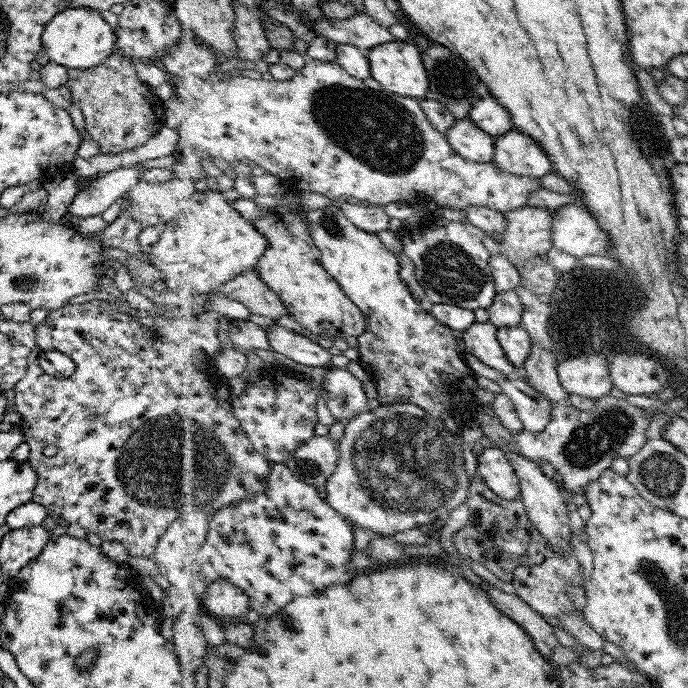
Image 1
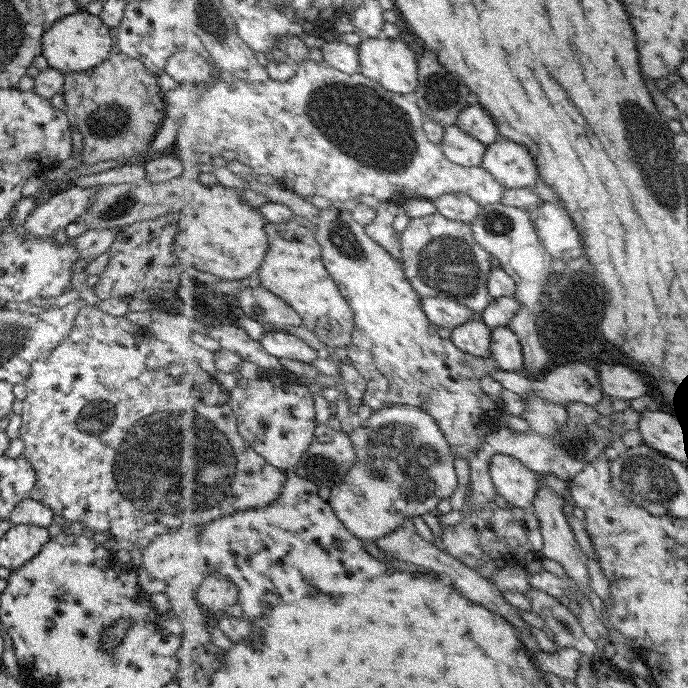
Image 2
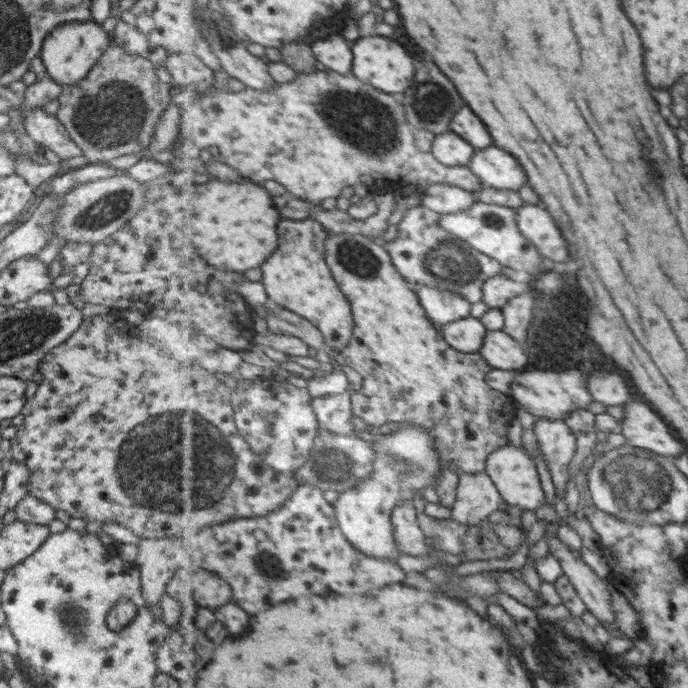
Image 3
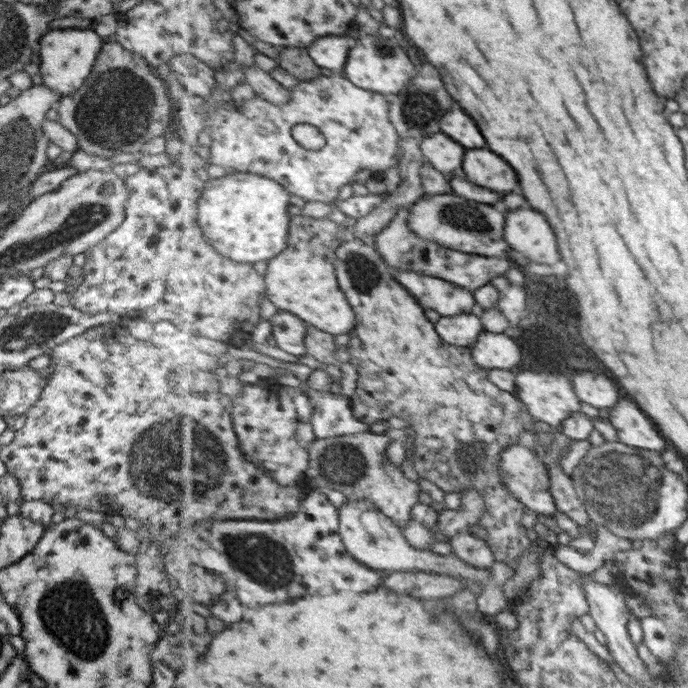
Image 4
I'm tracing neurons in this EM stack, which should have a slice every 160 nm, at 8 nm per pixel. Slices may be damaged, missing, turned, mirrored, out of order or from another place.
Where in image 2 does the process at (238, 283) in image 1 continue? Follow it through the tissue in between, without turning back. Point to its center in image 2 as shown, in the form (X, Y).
(260, 304)

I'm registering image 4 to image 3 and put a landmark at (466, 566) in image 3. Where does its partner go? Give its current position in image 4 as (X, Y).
(466, 566)

